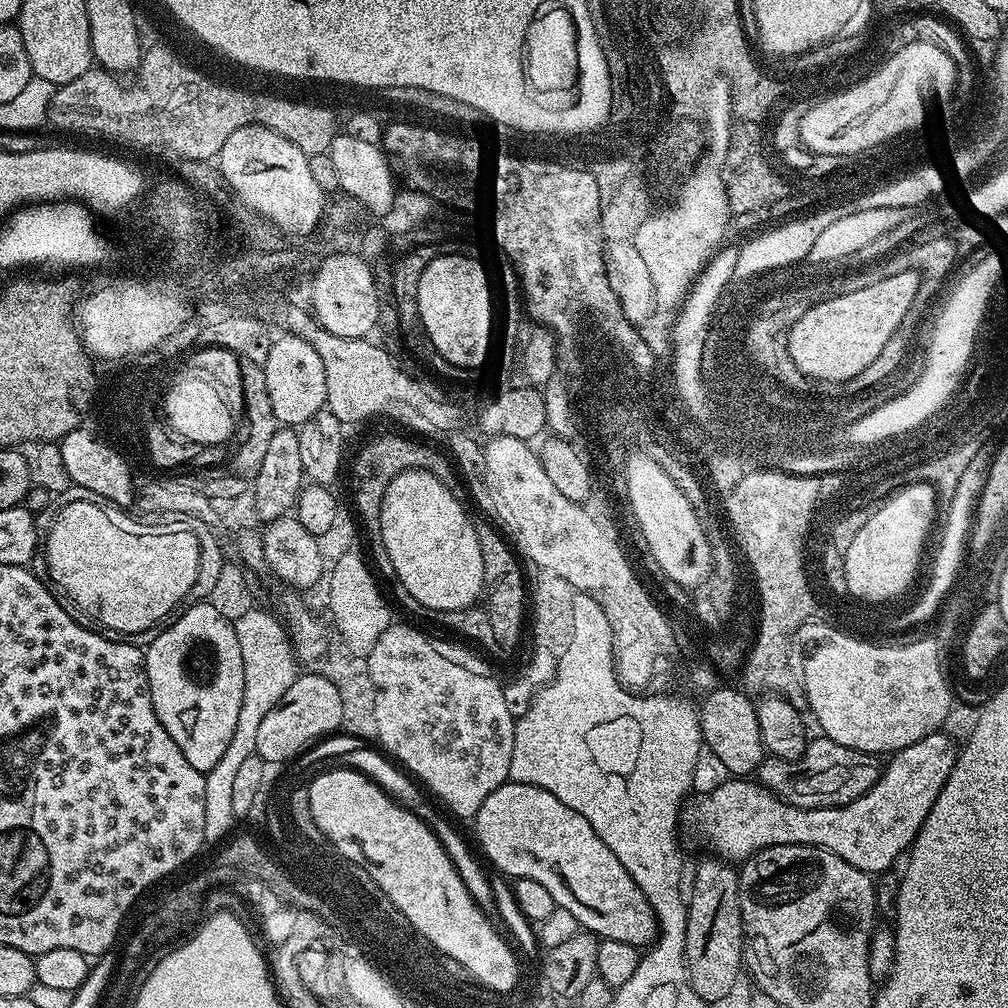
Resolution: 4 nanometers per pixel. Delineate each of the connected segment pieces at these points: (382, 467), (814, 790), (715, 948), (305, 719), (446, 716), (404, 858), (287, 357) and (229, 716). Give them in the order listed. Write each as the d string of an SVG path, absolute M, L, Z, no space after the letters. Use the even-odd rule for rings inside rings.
M380 436L377 440L372 440L357 450L356 457L352 460L352 500L356 503L356 508L360 511L361 516L359 519L364 524L379 522L380 503L386 494L386 486L399 472L405 472L411 468L421 468L432 472L443 484L449 486L455 485L455 480L458 480L457 469L445 453L444 457L438 449L423 444L423 442L428 443L423 439L412 439L416 440L407 440L404 436Z
M823 734L809 739L808 749L797 760L777 760L766 758L758 769L759 783L770 789L775 796L799 808L841 808L844 804L854 802L859 796L864 796L880 780L882 764L873 753L859 752L850 746L842 746Z
M712 860L696 868L696 885L687 901L688 925L684 947L688 984L706 1004L720 1002L731 994L740 976L740 951L746 948L737 869L731 863Z
M307 673L297 675L294 686L282 694L282 702L262 718L258 729L256 755L260 756L265 765L284 764L304 752L319 736L328 736L339 729L342 724L342 697L334 682L320 677L318 674Z
M392 623L380 636L380 644L372 654L372 676L378 686L378 720L380 729L377 741L385 753L392 757L401 767L404 767L433 796L438 796L458 817L471 819L475 816L484 800L500 785L509 779L510 762L513 760L514 730L516 718L506 705L502 684L497 680L484 676L450 658L448 658L424 633L408 625Z
M336 768L333 772L321 771L319 775L312 776L312 813L320 829L328 832L329 838L336 840L335 855L341 861L366 870L380 888L381 894L405 916L417 936L430 945L440 944L441 950L452 952L457 959L464 960L466 967L480 974L482 982L496 984L496 988L508 988L507 984L518 980L512 969L509 941L500 940L499 934L492 932L488 922L489 913L482 911L474 898L470 898L470 892L466 886L462 886L462 878L458 878L458 870L454 870L454 862L450 862L450 854L446 854L442 842L432 829L410 809L403 808L391 796L387 796L369 776L361 772L351 768Z
M291 334L286 338L275 339L268 352L264 366L264 375L274 400L273 411L277 423L284 426L299 426L321 411L327 403L325 366L322 358L309 343L300 336Z
M196 602L188 607L192 608L186 609L184 613L181 611L179 615L167 625L169 628L166 629L165 632L157 631L155 633L157 636L153 638L152 645L146 648L144 652L144 668L148 672L148 685L150 686L150 694L152 695L154 714L158 714L158 722L162 722L162 726L166 726L166 734L170 734L170 738L174 738L174 742L178 742L178 750L182 750L182 754L186 754L186 762L190 762L190 766L194 766L194 770L207 774L214 766L218 766L222 754L226 754L226 746L230 746L230 738L234 738L234 726L238 726L238 710L242 710L242 690L244 689L242 650L238 646L234 626L230 620L223 617L211 603Z

